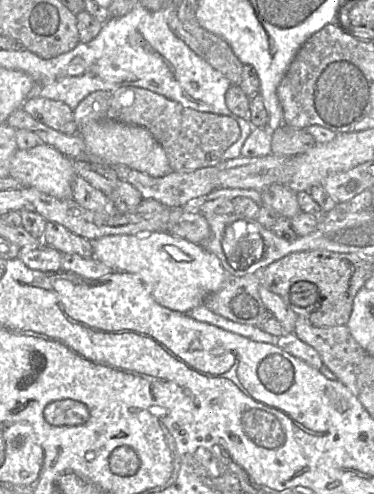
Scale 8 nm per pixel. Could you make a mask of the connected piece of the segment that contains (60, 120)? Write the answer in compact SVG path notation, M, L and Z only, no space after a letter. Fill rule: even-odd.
M30 97L21 106L35 120L67 135L76 135L79 128L73 109L61 101L44 97Z

